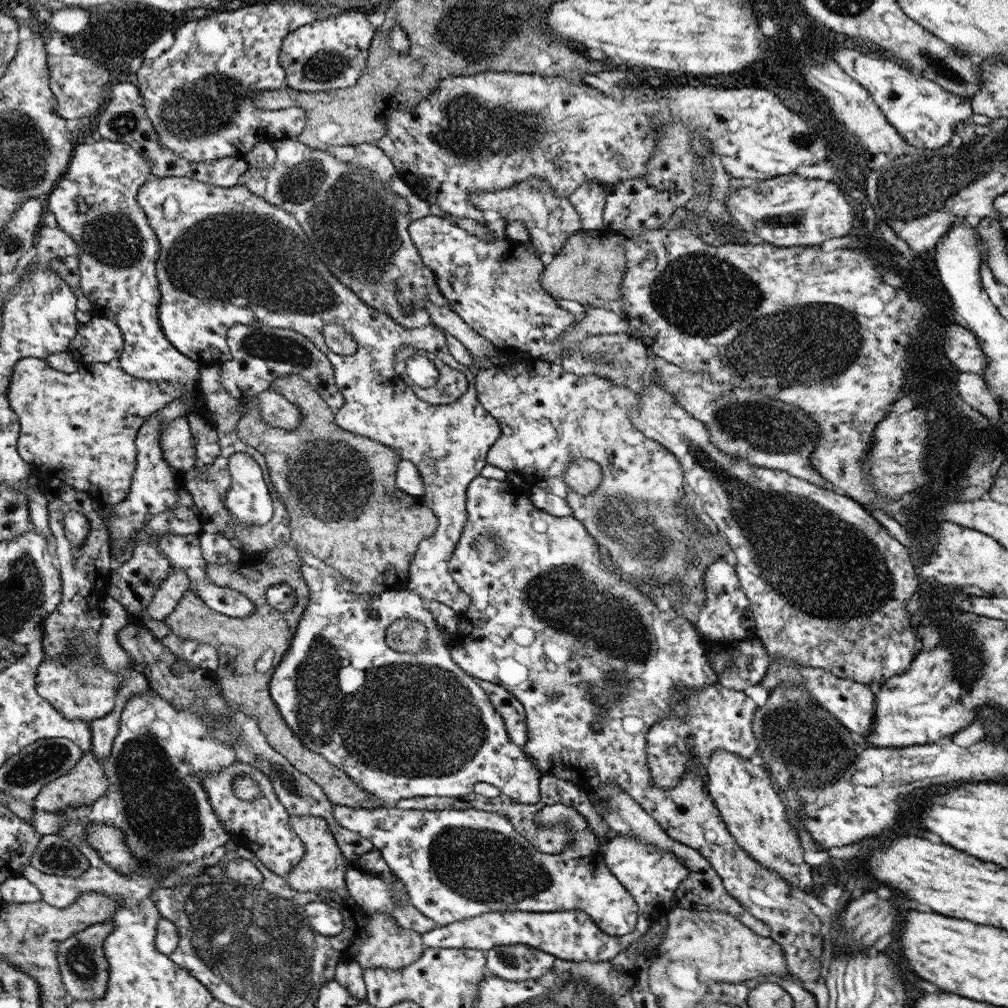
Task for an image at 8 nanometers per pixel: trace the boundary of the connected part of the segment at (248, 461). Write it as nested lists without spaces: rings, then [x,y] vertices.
[[[236,453],[229,458],[230,488],[221,496],[223,505],[240,525],[264,526],[272,518],[272,499],[264,481],[264,472],[249,454]]]

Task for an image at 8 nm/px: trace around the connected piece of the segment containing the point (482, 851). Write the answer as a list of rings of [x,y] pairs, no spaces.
[[[560,803],[550,806],[545,806],[539,812],[534,815],[534,823],[539,828],[542,827],[554,827],[554,825],[564,824],[564,827],[571,835],[571,841],[564,847],[563,851],[558,854],[546,853],[540,851],[534,847],[533,843],[526,839],[510,822],[508,817],[499,815],[494,811],[484,811],[482,809],[464,809],[464,810],[404,810],[395,806],[388,806],[384,808],[376,809],[354,809],[352,807],[343,805],[334,805],[333,813],[335,819],[339,822],[340,826],[347,828],[348,830],[357,832],[360,836],[367,838],[370,842],[380,850],[382,858],[385,858],[386,865],[392,869],[392,873],[396,875],[398,880],[403,882],[407,893],[409,894],[410,902],[414,908],[417,908],[425,917],[431,918],[438,927],[445,927],[455,922],[466,921],[472,917],[480,917],[484,913],[493,912],[516,912],[526,911],[531,913],[549,913],[558,912],[560,910],[584,910],[586,914],[589,914],[592,918],[596,919],[599,930],[609,934],[610,936],[624,936],[628,933],[633,933],[637,926],[637,918],[639,917],[639,906],[636,899],[629,893],[624,883],[620,881],[613,874],[613,870],[609,868],[607,860],[604,858],[605,844],[611,839],[607,838],[605,842],[599,842],[597,840],[597,833],[593,830],[593,827],[589,826],[589,823],[585,821],[585,815],[582,815],[580,811],[572,809],[572,804]]]

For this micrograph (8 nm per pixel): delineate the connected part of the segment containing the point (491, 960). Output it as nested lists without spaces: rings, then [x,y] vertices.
[[[526,944],[496,946],[485,953],[489,974],[512,982],[540,979],[558,959],[548,951]]]

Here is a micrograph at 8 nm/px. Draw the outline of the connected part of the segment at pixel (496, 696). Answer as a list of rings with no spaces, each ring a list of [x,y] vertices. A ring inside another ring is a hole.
[[[479,678],[477,682],[480,683],[482,690],[487,691],[498,713],[504,717],[514,744],[522,747],[528,742],[528,724],[525,719],[526,711],[523,704],[514,694],[502,688],[499,684],[488,682],[487,680],[479,680]]]

